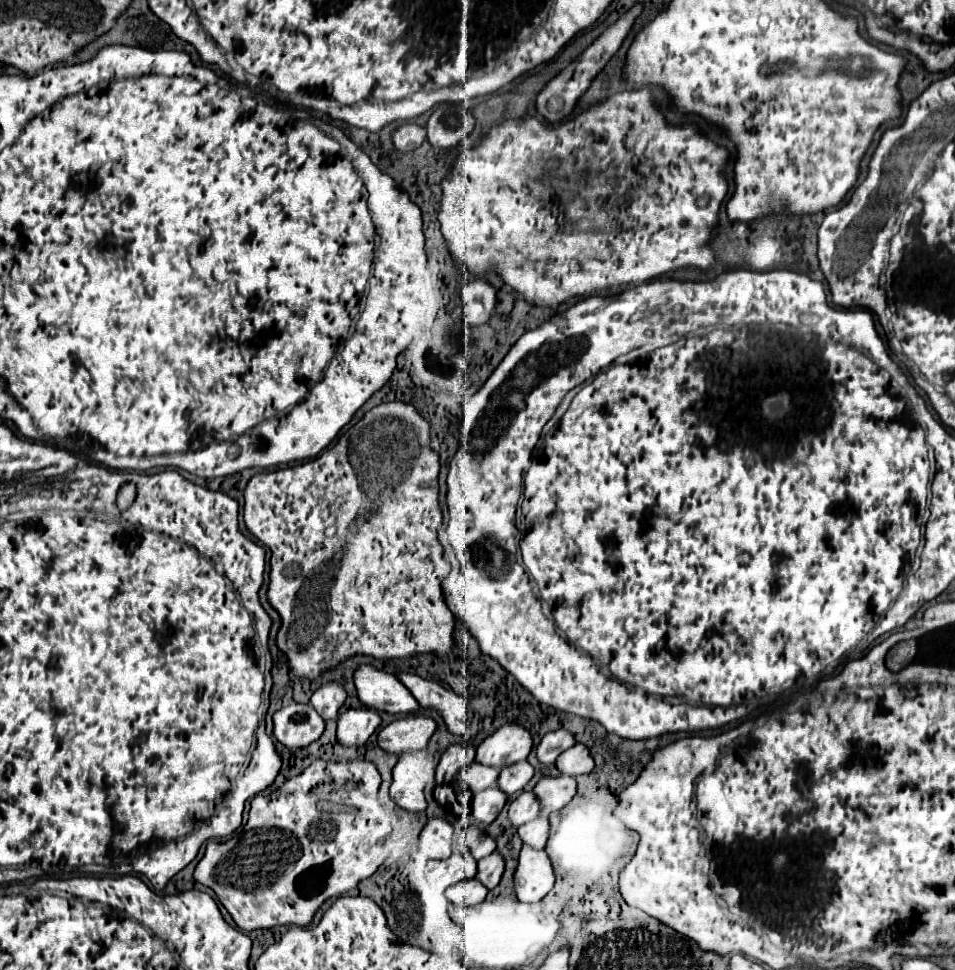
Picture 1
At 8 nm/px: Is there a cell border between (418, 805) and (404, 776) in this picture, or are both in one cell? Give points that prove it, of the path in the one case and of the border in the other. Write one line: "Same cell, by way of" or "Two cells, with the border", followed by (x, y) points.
Same cell, by way of (408, 793)

